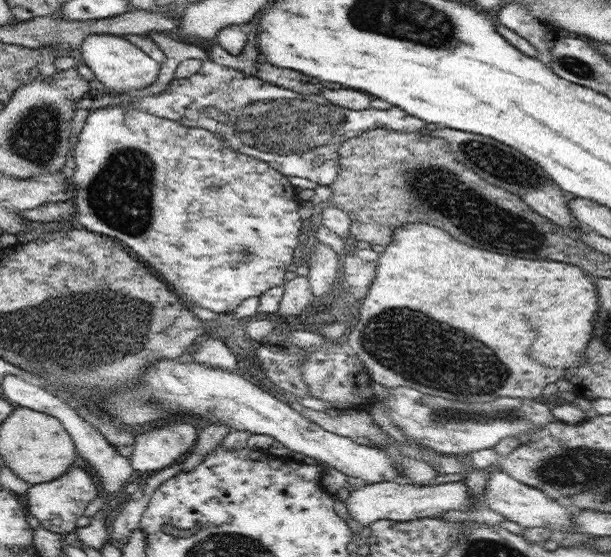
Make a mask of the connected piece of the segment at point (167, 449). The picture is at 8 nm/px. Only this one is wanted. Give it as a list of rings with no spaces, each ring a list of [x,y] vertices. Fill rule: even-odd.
[[[190,421],[151,427],[149,431],[136,435],[131,465],[134,470],[148,473],[170,467],[186,451],[191,451],[198,435],[199,431]]]

